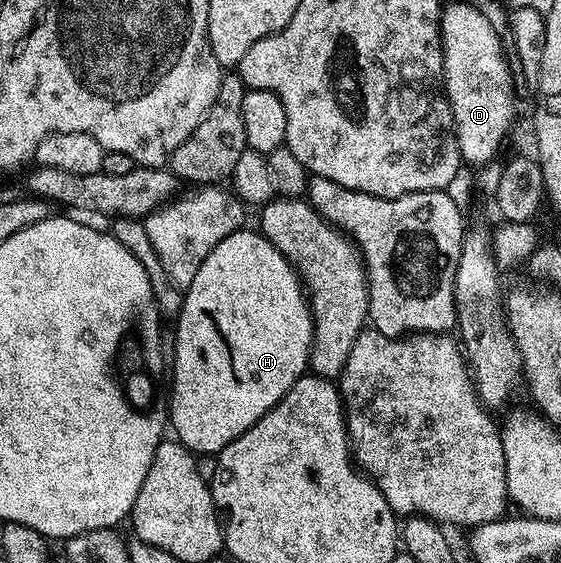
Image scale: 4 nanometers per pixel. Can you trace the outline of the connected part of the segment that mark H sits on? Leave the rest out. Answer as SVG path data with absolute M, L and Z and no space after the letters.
M247 231L229 234L221 242L217 242L217 246L213 246L209 258L201 262L197 278L193 278L193 282L185 290L183 309L177 317L179 329L175 332L175 373L171 376L171 384L169 380L169 428L170 431L175 431L172 432L174 439L196 454L217 454L225 446L229 446L229 442L245 434L245 430L249 430L253 422L260 420L309 368L311 336L315 333L315 322L311 318L311 305L305 285L295 267L263 237L262 232Z

